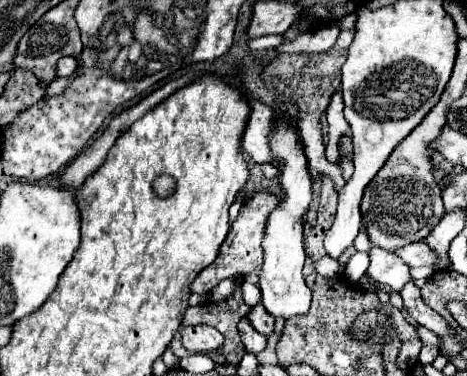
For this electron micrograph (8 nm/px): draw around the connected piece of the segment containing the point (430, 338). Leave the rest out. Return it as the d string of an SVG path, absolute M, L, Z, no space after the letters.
M419 326L417 331L423 344L439 347L440 353L444 355L444 353L441 351L441 340L434 332L426 329L423 326Z

